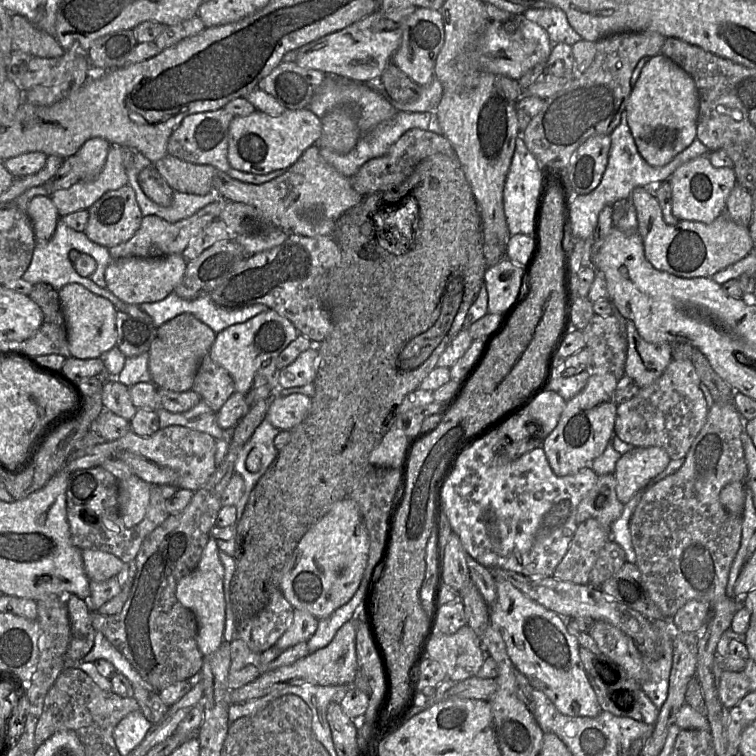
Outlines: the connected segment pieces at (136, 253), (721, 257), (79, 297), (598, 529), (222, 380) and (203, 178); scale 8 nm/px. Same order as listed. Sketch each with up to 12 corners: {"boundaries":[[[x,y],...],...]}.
{"boundaries":[[[219,197],[175,223],[149,215],[112,260],[182,254],[228,201]],[[635,188],[645,258],[659,271],[711,278],[754,248],[748,226],[664,221]],[[77,283],[58,291],[70,354],[116,346],[115,306]],[[578,524],[552,577],[587,585],[611,529]],[[206,355],[192,390],[218,412],[236,392],[231,375]],[[167,154],[153,164],[178,192],[205,195],[217,168]]]}

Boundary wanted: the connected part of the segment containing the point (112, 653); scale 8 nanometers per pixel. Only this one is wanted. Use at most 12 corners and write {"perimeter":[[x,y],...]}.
{"perimeter":[[96,631],[91,651],[74,663],[105,659],[148,692],[157,692],[138,674],[128,660]]}

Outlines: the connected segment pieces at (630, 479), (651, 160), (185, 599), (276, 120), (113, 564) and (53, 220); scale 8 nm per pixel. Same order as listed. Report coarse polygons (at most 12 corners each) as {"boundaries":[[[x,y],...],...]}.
{"boundaries":[[[634,447],[616,463],[622,504],[672,459],[661,447]],[[663,54],[626,106],[643,159],[661,167],[696,139],[699,94]],[[210,538],[176,598],[197,620],[203,656],[224,641],[224,566]],[[309,109],[255,111],[229,126],[232,168],[286,170],[322,134]],[[95,549],[81,551],[90,581],[115,577],[124,563]],[[49,196],[29,200],[36,241],[52,238],[60,215]]]}

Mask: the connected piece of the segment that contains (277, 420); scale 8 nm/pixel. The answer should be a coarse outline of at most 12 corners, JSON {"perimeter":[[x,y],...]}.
{"perimeter":[[271,397],[270,423],[291,431],[308,415],[312,398]]}

